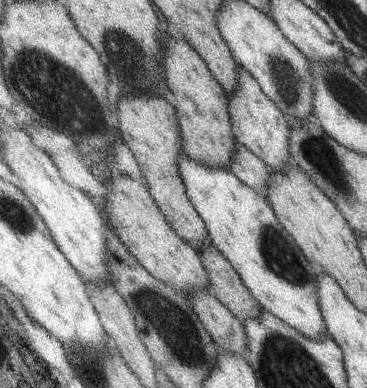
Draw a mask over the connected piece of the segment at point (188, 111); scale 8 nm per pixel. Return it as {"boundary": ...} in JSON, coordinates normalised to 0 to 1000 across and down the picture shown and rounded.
{"boundary":[[[463,98],[441,131],[450,216],[474,247],[471,273],[493,353],[493,389],[564,428],[621,433],[640,387],[616,235],[583,204],[561,160],[501,101]]]}

